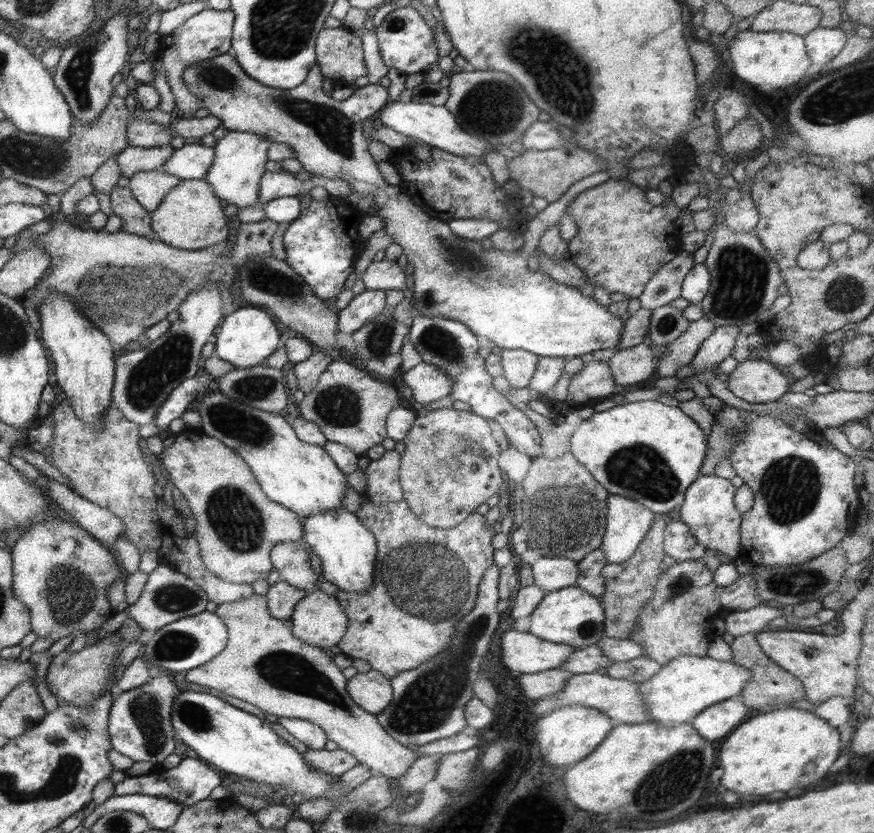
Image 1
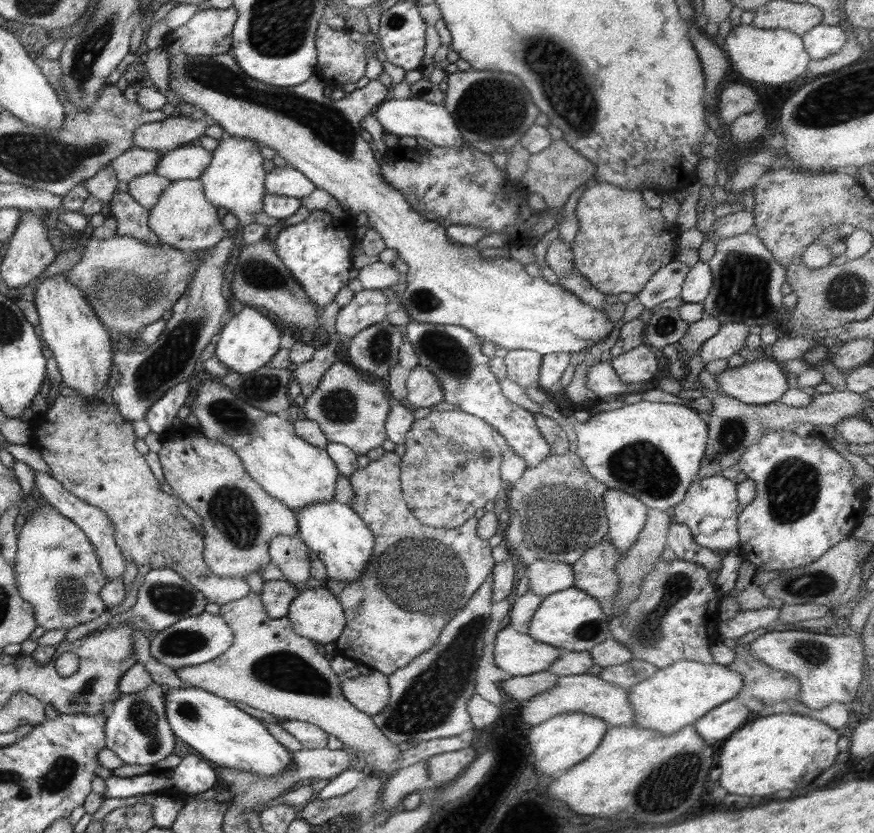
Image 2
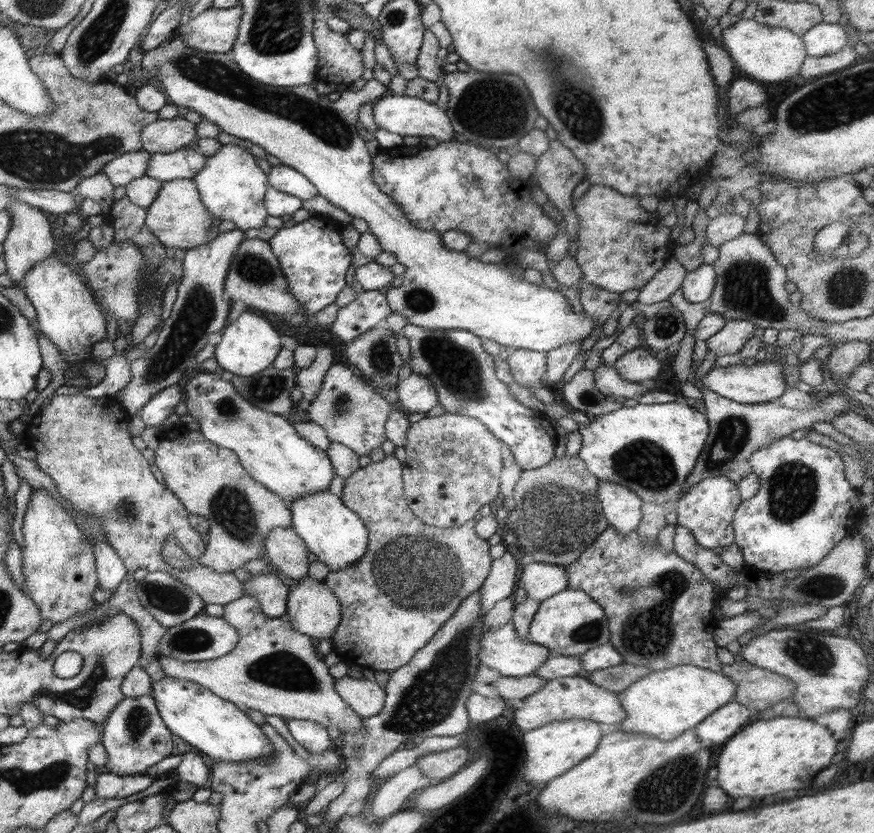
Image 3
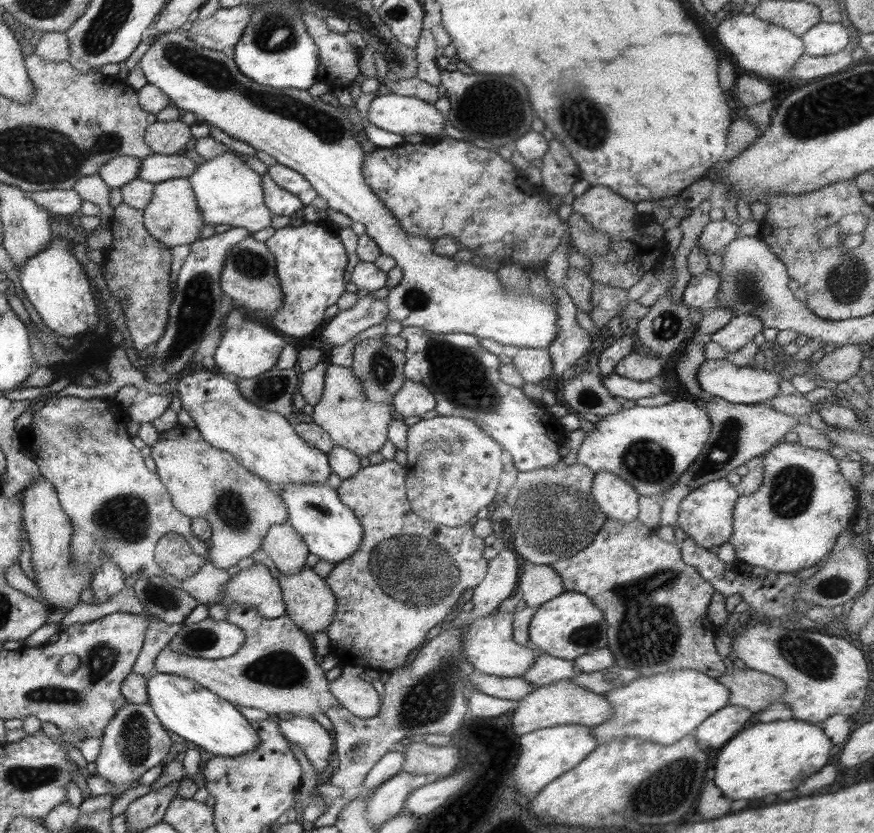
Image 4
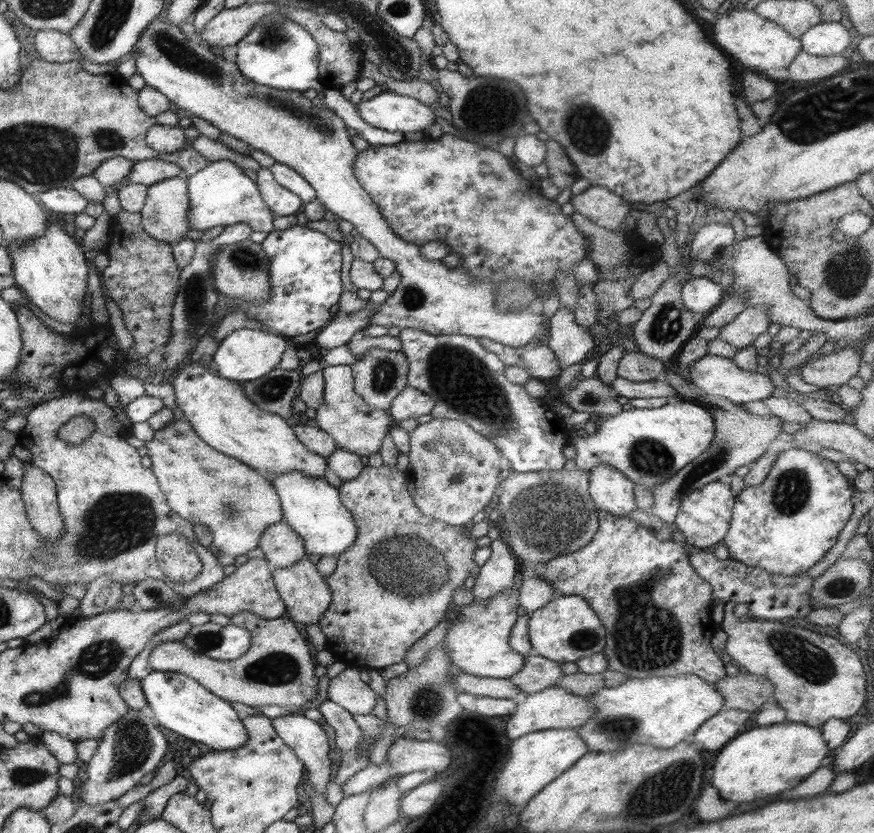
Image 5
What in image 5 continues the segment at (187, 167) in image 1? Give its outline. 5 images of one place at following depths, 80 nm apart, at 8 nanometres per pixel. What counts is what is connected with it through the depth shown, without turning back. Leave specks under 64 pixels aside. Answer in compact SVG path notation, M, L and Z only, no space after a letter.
M158 158L137 161L131 165L129 174L125 176L123 180L112 184L111 188L104 190L104 196L107 196L109 191L119 190L129 183L149 186L150 184L155 184L163 179L181 176L181 174L180 168L177 168L174 164L165 162L164 160L159 160Z

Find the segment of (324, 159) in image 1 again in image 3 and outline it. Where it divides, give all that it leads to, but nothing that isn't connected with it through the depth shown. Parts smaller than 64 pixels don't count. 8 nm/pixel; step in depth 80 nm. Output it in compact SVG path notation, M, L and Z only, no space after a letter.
M167 37L150 51L142 53L140 63L146 77L156 80L163 86L167 101L171 105L183 106L197 112L201 118L209 120L225 132L260 146L266 154L271 154L281 165L288 166L302 174L323 196L352 218L365 220L368 231L377 239L383 252L389 252L396 262L405 267L400 284L394 283L384 295L391 313L399 315L420 328L439 331L459 330L477 336L483 341L493 341L501 348L523 349L532 352L549 352L565 344L581 344L595 328L595 321L585 314L576 315L567 304L566 298L557 290L539 284L531 284L522 279L520 273L513 274L509 267L498 263L481 263L479 259L467 257L461 251L447 250L440 235L434 230L417 230L406 220L399 207L378 190L372 181L371 155L367 153L365 141L358 123L358 111L365 102L375 103L383 94L388 93L387 86L377 80L369 79L363 87L352 92L345 90L341 104L334 105L323 95L314 91L314 84L295 87L264 85L239 70L239 67L227 57L226 53L203 52L189 48L177 37Z

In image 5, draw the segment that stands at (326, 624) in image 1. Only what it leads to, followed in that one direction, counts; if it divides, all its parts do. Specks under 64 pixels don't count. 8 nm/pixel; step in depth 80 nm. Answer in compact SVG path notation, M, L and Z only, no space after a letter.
M307 555L299 557L299 560L296 560L291 566L273 568L272 580L275 591L283 601L286 610L285 616L301 629L309 624L315 624L321 619L321 613L330 603L331 595L324 577L317 572L316 566L307 559Z

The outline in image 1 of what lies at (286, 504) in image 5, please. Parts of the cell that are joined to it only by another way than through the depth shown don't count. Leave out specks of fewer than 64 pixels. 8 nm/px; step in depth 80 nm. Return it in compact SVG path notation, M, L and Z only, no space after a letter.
M345 507L311 513L302 519L302 538L321 563L321 578L345 592L363 594L373 584L376 544L374 536Z

